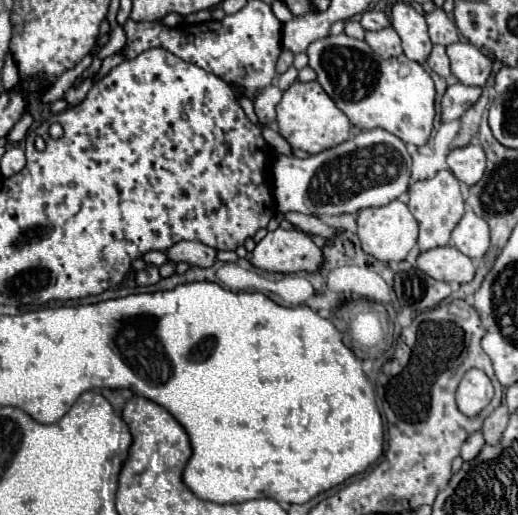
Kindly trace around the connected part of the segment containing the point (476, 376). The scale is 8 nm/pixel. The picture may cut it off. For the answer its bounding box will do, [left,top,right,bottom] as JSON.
[457,370,493,418]

